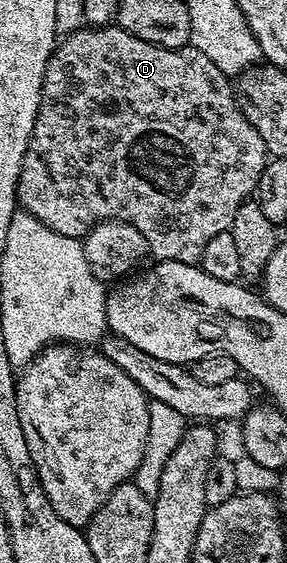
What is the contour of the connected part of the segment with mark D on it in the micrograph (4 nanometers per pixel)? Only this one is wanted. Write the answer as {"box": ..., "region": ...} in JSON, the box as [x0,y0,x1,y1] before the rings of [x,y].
{"box":[17,23,267,265],"region":[[[110,23],[100,27],[82,27],[58,40],[51,59],[47,63],[45,82],[41,88],[41,106],[35,119],[33,134],[23,159],[21,174],[17,180],[17,203],[24,212],[35,215],[39,223],[59,231],[59,235],[83,239],[93,230],[93,226],[103,221],[125,221],[147,239],[150,254],[157,261],[178,261],[196,265],[203,255],[203,247],[215,235],[226,232],[235,219],[235,211],[244,201],[250,200],[257,192],[257,184],[267,164],[265,140],[251,127],[241,105],[237,102],[235,85],[225,76],[203,51],[192,47],[164,49],[147,43],[127,31]]]}

